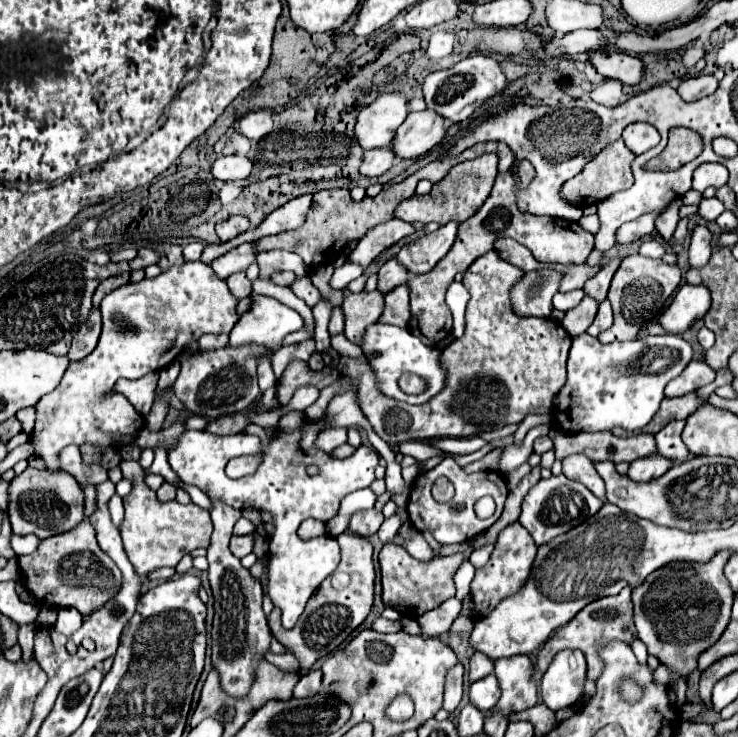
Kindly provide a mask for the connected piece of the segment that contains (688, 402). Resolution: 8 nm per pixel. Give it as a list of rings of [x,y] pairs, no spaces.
[[[691,392],[687,396],[679,396],[679,398],[665,398],[659,412],[653,416],[651,424],[647,424],[647,428],[643,428],[643,432],[657,434],[667,422],[685,420],[687,416],[691,416],[701,404],[703,402],[697,398],[695,392]]]

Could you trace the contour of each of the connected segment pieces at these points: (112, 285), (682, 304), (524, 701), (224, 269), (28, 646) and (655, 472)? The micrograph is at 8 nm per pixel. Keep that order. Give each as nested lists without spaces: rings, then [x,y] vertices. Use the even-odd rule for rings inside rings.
[[[124,272],[120,275],[113,276],[102,281],[97,287],[93,297],[92,304],[93,306],[100,306],[102,299],[113,290],[118,287],[128,283],[130,281],[130,273]]]
[[[683,284],[657,322],[667,334],[683,334],[695,320],[701,320],[707,314],[709,304],[711,296],[707,288]]]
[[[513,656],[495,662],[495,676],[499,680],[501,698],[495,712],[513,714],[537,704],[537,684],[533,680],[533,662],[529,656]]]
[[[241,244],[233,250],[229,250],[227,254],[215,258],[211,262],[211,268],[213,272],[219,276],[219,278],[229,278],[231,274],[235,272],[243,272],[247,270],[257,258],[257,252],[255,252],[255,244]]]
[[[21,624],[19,626],[19,644],[21,644],[23,660],[29,660],[33,656],[35,630],[37,630],[35,624]]]
[[[659,452],[651,454],[651,456],[643,456],[639,460],[635,460],[629,468],[629,478],[635,482],[647,482],[653,478],[659,478],[661,474],[665,474],[669,468],[673,466],[673,462],[665,456],[661,456]]]

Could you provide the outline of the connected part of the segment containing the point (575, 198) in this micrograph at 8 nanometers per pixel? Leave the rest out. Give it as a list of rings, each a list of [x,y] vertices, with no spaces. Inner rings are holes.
[[[617,140],[613,144],[609,144],[607,148],[603,148],[603,152],[599,152],[585,168],[583,172],[579,172],[575,178],[567,180],[561,186],[561,196],[569,202],[575,204],[579,208],[585,208],[589,204],[596,204],[597,200],[602,201],[611,194],[626,190],[633,184],[633,174],[631,174],[631,160],[635,158],[635,154],[623,144],[623,140]]]

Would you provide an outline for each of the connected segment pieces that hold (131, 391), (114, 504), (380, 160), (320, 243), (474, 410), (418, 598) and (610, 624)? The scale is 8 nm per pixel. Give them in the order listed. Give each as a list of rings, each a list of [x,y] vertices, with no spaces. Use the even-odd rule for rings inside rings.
[[[149,372],[147,376],[139,378],[139,380],[119,380],[115,390],[121,392],[123,396],[127,396],[139,414],[147,416],[151,410],[151,404],[155,400],[157,380],[159,380],[159,372]]]
[[[117,494],[109,500],[109,512],[111,512],[111,518],[115,524],[119,524],[123,520],[123,504],[121,504],[121,498]]]
[[[375,148],[375,150],[367,150],[363,154],[363,162],[361,162],[361,176],[367,178],[377,178],[381,174],[385,174],[391,166],[393,166],[395,156],[391,156],[391,148]]]
[[[457,156],[440,160],[429,163],[419,171],[411,174],[409,178],[405,178],[403,182],[399,182],[399,184],[385,186],[375,198],[365,196],[361,202],[353,202],[347,188],[321,190],[321,192],[313,194],[313,206],[311,206],[311,212],[307,214],[307,220],[305,220],[303,228],[283,232],[283,234],[275,234],[275,236],[265,236],[257,242],[257,248],[259,248],[259,252],[275,250],[275,248],[295,252],[305,260],[305,264],[309,268],[313,268],[321,260],[335,260],[337,254],[341,254],[343,246],[349,240],[359,240],[378,224],[391,220],[393,218],[391,212],[399,206],[399,202],[407,200],[407,196],[415,194],[415,188],[417,188],[419,180],[427,179],[433,184],[437,183],[447,175],[455,164],[461,163],[457,162]],[[440,160],[444,160],[444,162]]]
[[[487,252],[477,258],[463,276],[463,286],[469,290],[471,300],[465,313],[465,334],[451,342],[441,352],[441,366],[445,370],[445,386],[439,396],[433,396],[427,404],[411,406],[407,402],[399,402],[387,398],[375,380],[373,368],[369,366],[365,356],[359,358],[341,358],[341,372],[359,382],[359,406],[375,432],[389,444],[399,444],[403,440],[425,440],[425,438],[441,438],[441,436],[479,436],[481,432],[503,428],[507,424],[519,424],[527,414],[547,414],[551,412],[551,400],[565,384],[567,372],[567,352],[571,344],[571,336],[551,318],[519,318],[509,302],[511,286],[523,276],[523,270],[505,262],[497,252]]]
[[[391,542],[385,544],[379,552],[385,606],[395,608],[401,616],[421,616],[421,614],[437,608],[447,598],[455,596],[453,574],[465,556],[467,554],[455,554],[455,556],[447,556],[447,558],[437,556],[431,562],[419,562],[403,546],[397,546]]]
[[[623,588],[621,594],[617,596],[609,596],[609,598],[599,598],[591,604],[587,604],[569,624],[561,626],[553,636],[551,640],[547,640],[547,644],[539,650],[537,654],[537,668],[541,672],[545,672],[549,668],[549,664],[553,662],[555,654],[561,652],[561,650],[583,650],[585,658],[587,658],[587,666],[589,666],[589,680],[597,680],[605,668],[603,660],[599,658],[599,648],[607,642],[613,642],[613,640],[621,640],[625,644],[631,644],[633,640],[637,640],[637,630],[635,630],[635,624],[633,624],[633,602],[631,602],[631,588]]]

